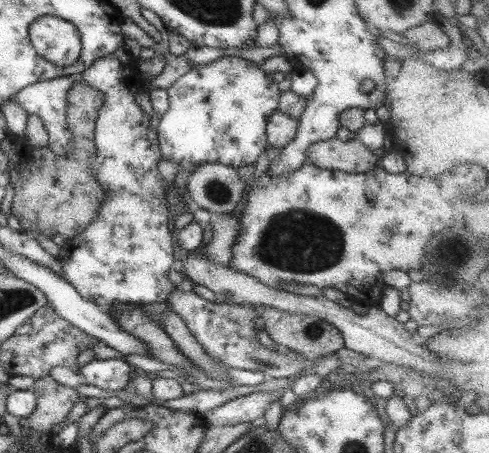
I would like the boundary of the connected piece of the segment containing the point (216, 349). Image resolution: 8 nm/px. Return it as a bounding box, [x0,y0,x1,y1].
[167,286,341,379]

